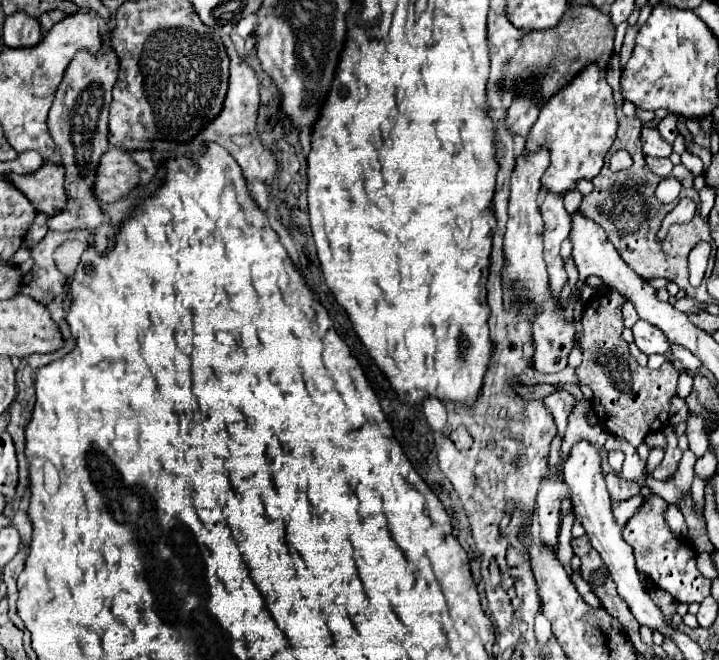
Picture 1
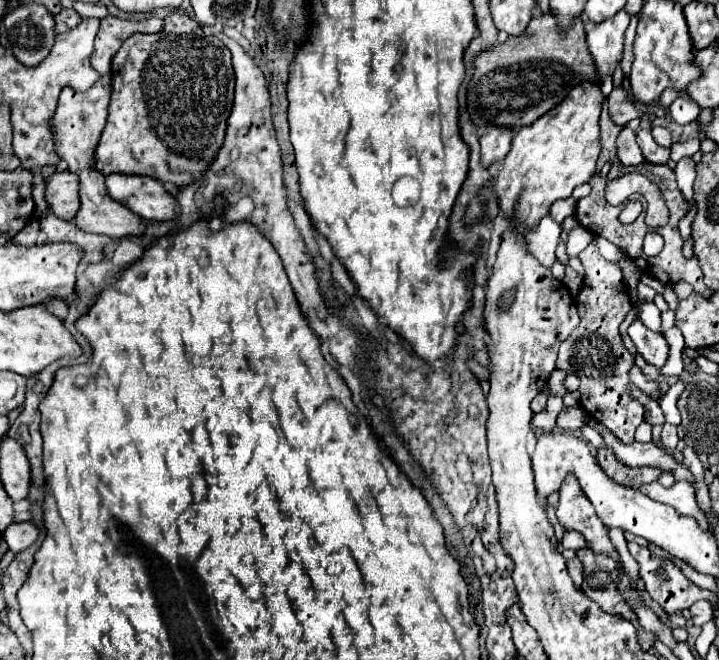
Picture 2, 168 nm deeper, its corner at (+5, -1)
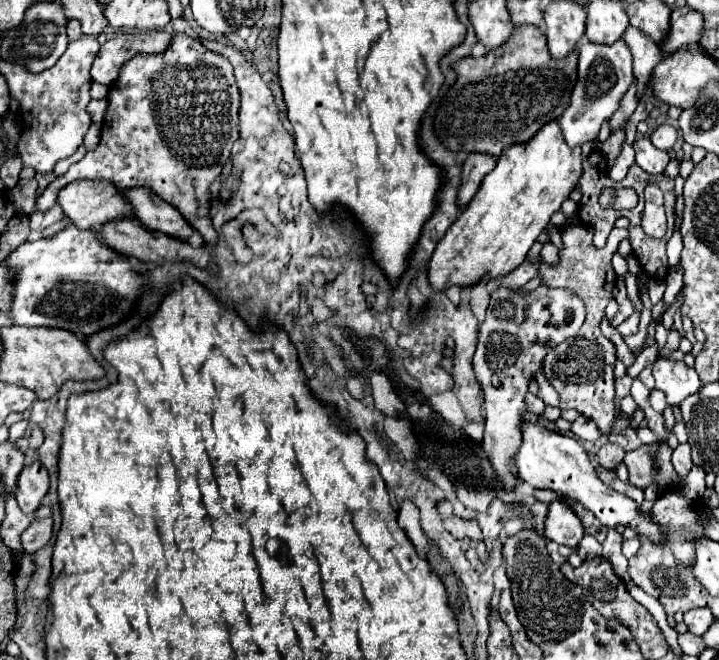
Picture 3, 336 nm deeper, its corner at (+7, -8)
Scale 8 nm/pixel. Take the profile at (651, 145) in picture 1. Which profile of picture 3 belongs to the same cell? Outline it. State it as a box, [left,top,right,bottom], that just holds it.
[633,136,669,174]

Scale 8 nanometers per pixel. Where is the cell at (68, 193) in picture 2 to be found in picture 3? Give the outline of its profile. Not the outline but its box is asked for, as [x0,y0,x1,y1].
[59,180,133,230]

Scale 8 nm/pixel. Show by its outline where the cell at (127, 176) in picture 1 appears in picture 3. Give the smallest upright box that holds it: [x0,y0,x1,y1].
[125,188,193,240]

